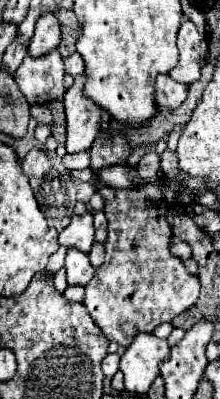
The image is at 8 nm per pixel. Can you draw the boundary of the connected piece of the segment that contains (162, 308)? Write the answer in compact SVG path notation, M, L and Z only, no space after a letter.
M172 181L150 183L138 189L96 187L96 191L106 201L106 261L94 271L92 281L86 285L84 305L108 341L128 347L138 333L152 333L160 323L172 321L172 317L192 307L200 295L200 283L198 277L170 253L172 229L166 213L176 205L180 207Z

